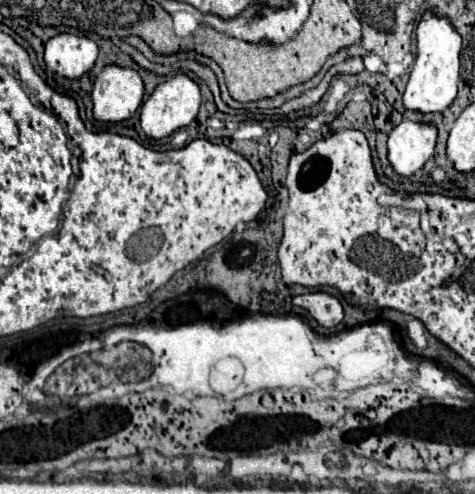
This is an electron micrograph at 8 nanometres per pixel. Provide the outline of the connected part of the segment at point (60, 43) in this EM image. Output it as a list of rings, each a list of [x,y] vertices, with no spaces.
[[[69,33],[55,35],[45,45],[45,65],[65,79],[81,79],[87,75],[97,55],[99,49],[95,41]]]

